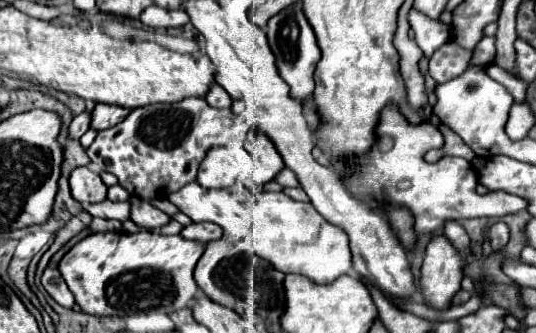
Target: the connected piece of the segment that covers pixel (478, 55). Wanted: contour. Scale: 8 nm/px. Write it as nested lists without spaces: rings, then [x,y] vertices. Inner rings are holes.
[[[483,38],[475,52],[473,52],[473,60],[471,60],[471,66],[477,66],[477,64],[491,64],[495,58],[495,38]]]

